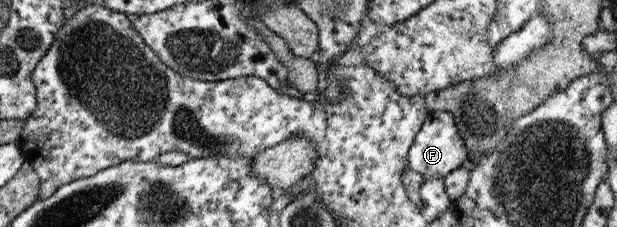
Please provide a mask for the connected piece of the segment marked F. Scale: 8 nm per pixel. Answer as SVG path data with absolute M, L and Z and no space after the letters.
M429 112L408 151L408 167L419 176L420 182L431 177L445 178L455 169L470 164L471 160L472 157L457 130L454 118L448 112Z

